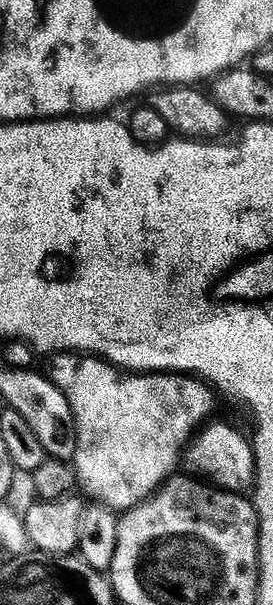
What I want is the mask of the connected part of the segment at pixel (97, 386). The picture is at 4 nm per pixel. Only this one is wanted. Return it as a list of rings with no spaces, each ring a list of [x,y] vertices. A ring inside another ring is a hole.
[[[57,352],[51,357],[52,372],[50,378],[66,394],[66,402],[70,402],[70,410],[76,416],[76,450],[72,453],[70,460],[74,465],[75,483],[79,491],[82,490],[89,497],[89,501],[103,504],[105,508],[112,509],[117,514],[123,514],[129,508],[136,508],[143,500],[148,499],[153,492],[156,492],[162,484],[167,484],[170,477],[181,467],[182,457],[197,430],[209,419],[208,416],[215,406],[218,396],[209,385],[203,380],[187,374],[129,374],[121,370],[115,364],[108,363],[103,358],[97,358],[91,354],[77,354],[74,352]]]

